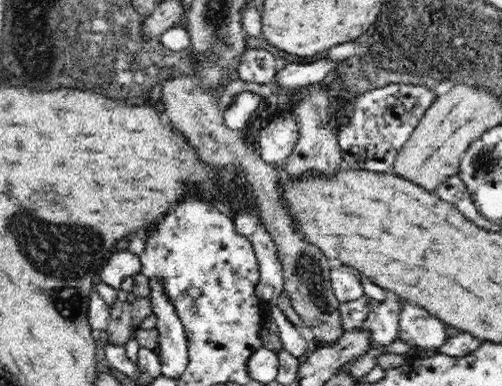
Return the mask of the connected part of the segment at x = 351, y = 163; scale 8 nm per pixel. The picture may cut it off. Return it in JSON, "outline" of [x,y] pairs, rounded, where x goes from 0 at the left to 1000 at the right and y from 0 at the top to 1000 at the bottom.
{"outline":[[[805,215],[741,231],[711,251],[695,321],[671,339],[685,433],[783,448],[789,407],[869,251],[867,238],[845,220]]]}

